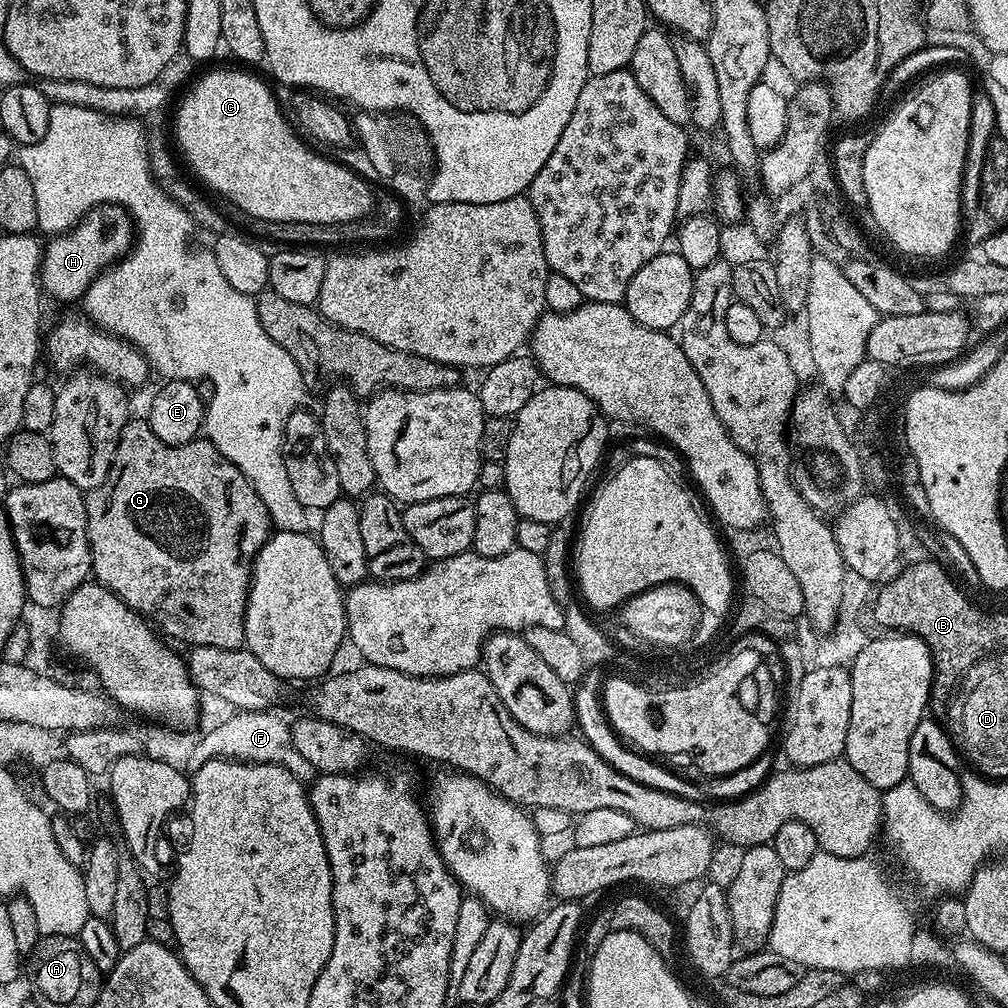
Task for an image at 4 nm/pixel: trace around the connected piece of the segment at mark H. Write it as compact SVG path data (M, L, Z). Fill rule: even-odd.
M102 204L92 208L72 228L51 237L50 244L45 245L41 257L41 289L62 302L83 299L100 273L132 250L135 236L127 209L119 204Z

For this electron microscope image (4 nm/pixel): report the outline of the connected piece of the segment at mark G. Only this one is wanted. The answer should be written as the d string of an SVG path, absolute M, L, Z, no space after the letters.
M129 419L120 435L106 478L97 488L87 493L86 514L88 515L88 541L92 555L91 575L95 583L112 591L126 606L155 625L165 637L173 636L176 640L185 640L188 646L218 646L222 650L245 647L244 619L248 605L248 586L252 582L252 561L256 559L261 546L267 542L274 529L262 498L258 498L246 474L242 474L242 470L234 466L234 462L226 459L209 440L197 438L185 444L167 444L162 442L162 438L158 438L158 434L154 434L154 430L150 430L147 419Z

